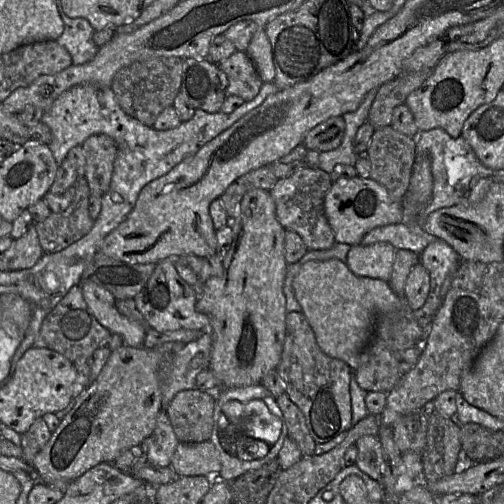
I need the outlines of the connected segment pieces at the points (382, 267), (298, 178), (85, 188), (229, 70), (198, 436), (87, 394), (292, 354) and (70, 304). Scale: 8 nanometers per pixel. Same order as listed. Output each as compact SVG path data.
M387 242L352 245L346 265L357 276L390 281L396 248Z
M305 166L292 175L278 179L269 190L275 203L277 220L286 230L296 232L308 250L329 249L336 243L324 209L325 196L332 183L330 173Z
M85 176L78 177L74 186L75 196L68 208L35 221L43 251L69 246L89 233L94 225L95 220L89 214L91 192Z
M237 51L219 63L228 77L226 96L239 96L246 102L254 99L263 84L256 67L245 51Z
M182 390L171 400L166 414L180 443L209 441L215 399L206 391Z
M122 345L112 351L98 377L75 398L71 410L32 460L35 477L46 485L74 481L100 463L113 464L123 451L150 436L161 410L159 368L163 359L156 348Z
M288 312L285 323L286 332L277 373L284 383L285 393L302 412L312 439L317 444L329 442L353 427L349 390L352 369L344 361L330 357L320 349L302 312Z
M73 285L43 319L34 346L54 350L73 363L86 362L98 348L108 345L111 333L102 326L86 304L81 286Z

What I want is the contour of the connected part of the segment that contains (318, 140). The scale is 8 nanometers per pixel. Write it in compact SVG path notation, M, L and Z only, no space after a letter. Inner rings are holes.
M333 116L310 129L302 143L307 150L329 151L340 145L344 133L345 121L343 116Z

